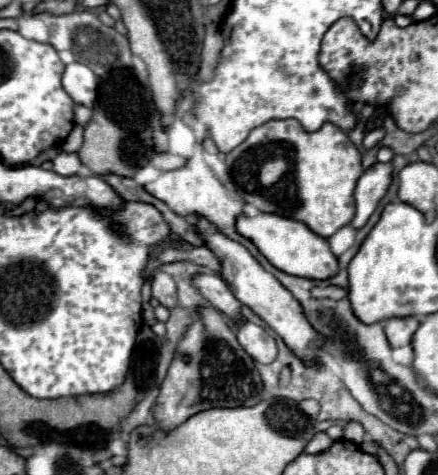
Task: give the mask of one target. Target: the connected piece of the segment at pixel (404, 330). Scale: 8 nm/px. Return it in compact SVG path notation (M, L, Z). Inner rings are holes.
M391 317L385 321L385 335L391 347L403 347L411 343L413 333L419 327L417 317Z

